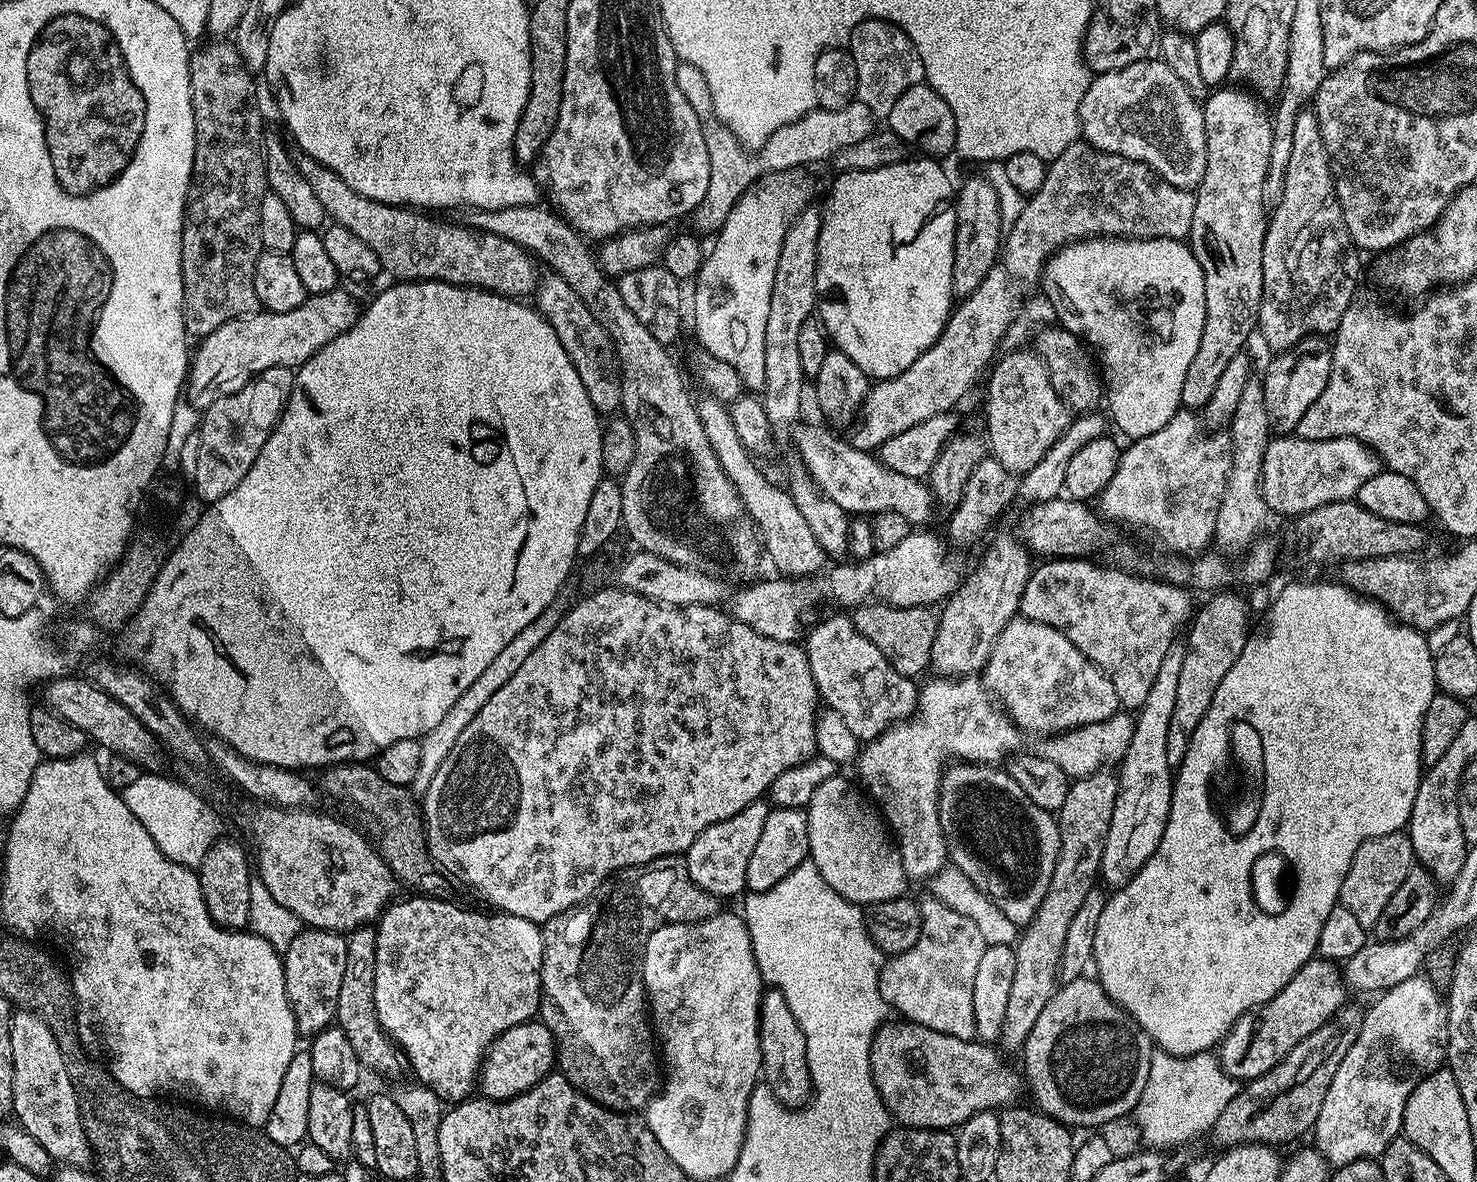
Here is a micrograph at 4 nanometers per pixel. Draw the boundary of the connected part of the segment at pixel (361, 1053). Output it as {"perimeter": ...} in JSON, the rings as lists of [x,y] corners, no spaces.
{"perimeter":[[[371,925],[356,928],[346,936],[346,970],[342,973],[342,987],[338,993],[335,1023],[350,1038],[350,1046],[358,1054],[361,1069],[388,1076],[399,1064],[402,1056],[391,1036],[378,1022],[374,1006],[374,958],[376,957],[376,930]]]}

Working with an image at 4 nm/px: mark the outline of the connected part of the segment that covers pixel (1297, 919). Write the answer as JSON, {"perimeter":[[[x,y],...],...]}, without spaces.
{"perimeter":[[[1343,583],[1336,584],[1288,584],[1281,592],[1275,593],[1272,607],[1268,609],[1263,617],[1264,629],[1261,632],[1253,631],[1248,637],[1246,646],[1242,646],[1242,654],[1234,666],[1226,673],[1226,678],[1218,686],[1218,694],[1214,694],[1214,702],[1210,702],[1210,710],[1198,722],[1198,730],[1194,730],[1194,738],[1186,750],[1184,760],[1178,765],[1178,771],[1174,776],[1172,786],[1172,805],[1170,806],[1170,818],[1166,822],[1166,830],[1162,834],[1162,842],[1158,842],[1158,850],[1134,874],[1134,878],[1122,888],[1115,889],[1105,899],[1102,918],[1098,918],[1098,931],[1094,933],[1094,961],[1095,975],[1098,977],[1100,985],[1106,990],[1106,994],[1113,1002],[1120,1005],[1132,1021],[1152,1039],[1153,1045],[1159,1051],[1168,1052],[1176,1056],[1197,1055],[1199,1052],[1207,1052],[1215,1049],[1220,1041],[1228,1035],[1230,1029],[1236,1025],[1238,1018],[1242,1018],[1247,1012],[1260,1007],[1270,998],[1274,998],[1302,970],[1306,961],[1313,959],[1317,955],[1322,938],[1322,925],[1326,923],[1326,918],[1330,915],[1330,910],[1340,898],[1340,887],[1346,878],[1346,870],[1350,870],[1350,862],[1354,862],[1354,854],[1358,854],[1358,846],[1362,846],[1364,840],[1369,840],[1382,834],[1394,834],[1401,831],[1407,825],[1410,814],[1414,810],[1414,798],[1418,794],[1418,786],[1422,775],[1422,722],[1426,714],[1426,706],[1438,695],[1436,686],[1436,662],[1434,659],[1434,648],[1428,645],[1429,637],[1418,628],[1409,628],[1407,624],[1397,622],[1390,615],[1388,609],[1377,604],[1375,600],[1368,599],[1352,591],[1351,588],[1344,587]]]}

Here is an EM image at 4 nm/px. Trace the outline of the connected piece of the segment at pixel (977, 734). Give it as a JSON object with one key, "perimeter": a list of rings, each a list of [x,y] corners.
{"perimeter":[[[975,675],[932,679],[936,680],[919,689],[915,712],[877,740],[867,741],[858,757],[859,783],[884,817],[900,849],[904,873],[912,882],[931,881],[950,860],[940,825],[940,779],[945,768],[956,761],[1000,766],[1021,751],[1020,729],[994,702],[983,679]]]}

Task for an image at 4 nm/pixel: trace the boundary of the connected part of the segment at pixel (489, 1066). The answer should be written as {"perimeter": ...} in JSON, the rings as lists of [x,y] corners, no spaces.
{"perimeter":[[[539,1019],[510,1026],[488,1048],[478,1077],[478,1092],[490,1100],[513,1100],[542,1082],[553,1071],[556,1059],[556,1039]]]}

